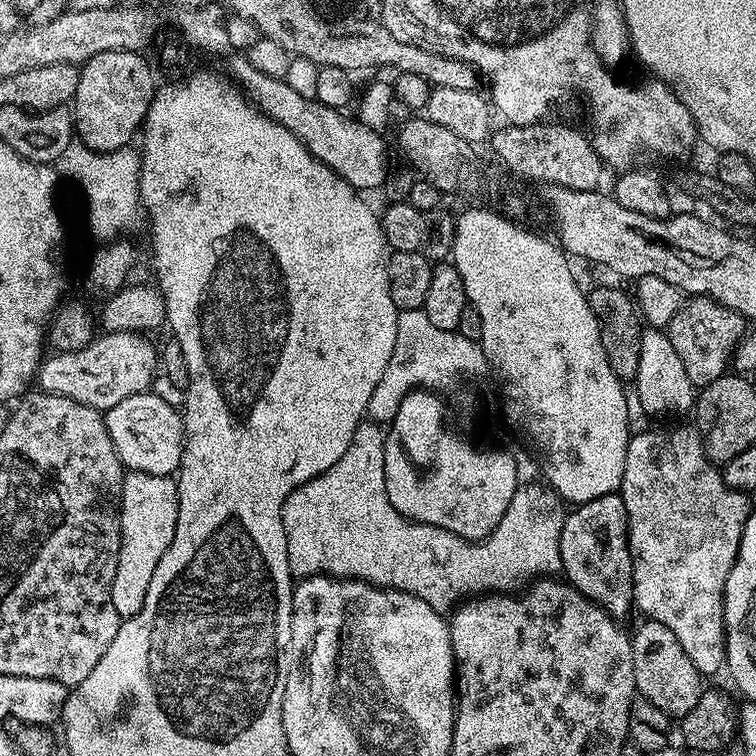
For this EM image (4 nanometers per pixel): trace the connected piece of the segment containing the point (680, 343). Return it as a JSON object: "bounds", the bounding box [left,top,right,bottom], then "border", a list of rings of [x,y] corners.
{"bounds":[666,296,746,390],"border":[[[692,296],[678,314],[674,314],[666,333],[686,368],[688,379],[699,390],[729,371],[736,347],[746,335],[746,321],[742,314],[722,306],[709,296]]]}

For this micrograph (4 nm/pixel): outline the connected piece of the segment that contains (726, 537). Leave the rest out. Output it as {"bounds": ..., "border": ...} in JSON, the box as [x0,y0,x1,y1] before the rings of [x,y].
{"bounds":[620,428,750,678],"border":[[[672,428],[669,432],[640,432],[631,437],[626,450],[626,466],[622,474],[620,497],[624,499],[626,514],[628,515],[628,549],[632,559],[632,599],[637,609],[641,608],[643,614],[649,620],[662,622],[662,626],[674,630],[674,638],[682,642],[682,650],[694,662],[694,666],[700,672],[701,677],[708,678],[715,674],[719,668],[726,664],[726,637],[724,634],[724,591],[726,590],[726,578],[730,578],[730,570],[736,561],[738,546],[742,542],[744,527],[748,521],[750,505],[749,497],[743,492],[736,492],[730,486],[726,486],[724,473],[717,465],[709,460],[704,453],[704,437],[699,431],[692,428]]]}

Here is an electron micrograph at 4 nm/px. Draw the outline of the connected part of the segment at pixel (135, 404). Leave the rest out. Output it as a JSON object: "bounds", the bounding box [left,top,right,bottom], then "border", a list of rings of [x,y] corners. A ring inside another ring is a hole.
{"bounds":[104,390,184,476],"border":[[[149,390],[122,398],[118,406],[104,412],[104,421],[114,450],[125,469],[159,476],[172,476],[184,453],[184,418],[168,400]]]}

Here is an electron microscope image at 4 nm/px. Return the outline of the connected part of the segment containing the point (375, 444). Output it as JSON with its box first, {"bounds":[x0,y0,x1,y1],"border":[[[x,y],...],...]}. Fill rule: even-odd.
{"bounds":[284,423,564,614],"border":[[[360,423],[346,454],[342,454],[342,458],[338,458],[330,470],[306,481],[301,488],[290,493],[288,501],[284,503],[284,529],[288,543],[288,566],[292,569],[293,577],[325,575],[339,576],[346,580],[364,580],[377,588],[395,588],[398,592],[408,592],[444,614],[477,590],[507,593],[519,589],[525,582],[552,578],[561,571],[560,531],[564,521],[561,513],[556,513],[557,501],[553,493],[546,490],[543,483],[517,487],[510,506],[506,506],[506,514],[502,514],[502,522],[494,526],[486,539],[479,542],[464,540],[441,528],[409,520],[394,510],[394,506],[390,506],[384,477],[385,443],[386,432],[380,424]]]}

